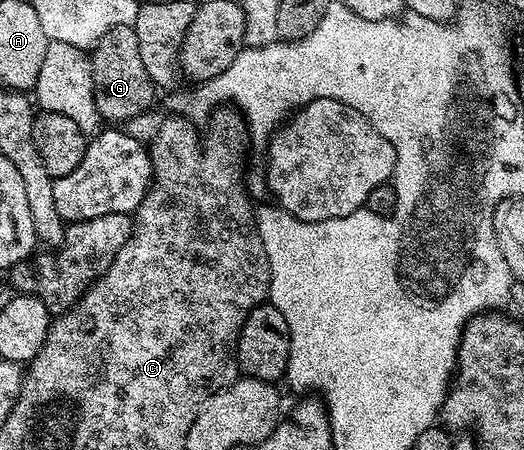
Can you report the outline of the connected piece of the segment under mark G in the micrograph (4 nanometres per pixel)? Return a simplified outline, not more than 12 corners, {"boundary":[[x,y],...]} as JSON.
{"boundary":[[132,26],[90,53],[95,112],[131,120],[157,89]]}

